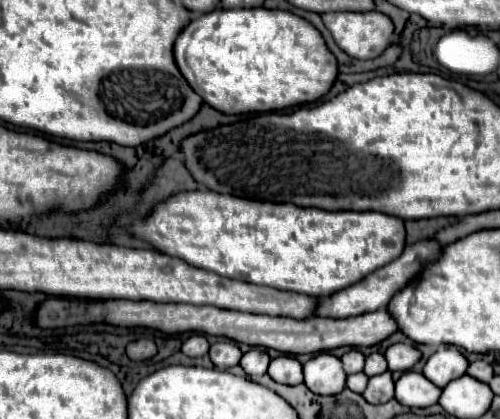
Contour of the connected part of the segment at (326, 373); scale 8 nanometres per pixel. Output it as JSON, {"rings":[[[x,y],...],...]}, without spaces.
{"rings":[[[316,354],[304,364],[304,384],[314,394],[338,394],[346,384],[346,372],[342,370],[342,362],[328,354]]]}

